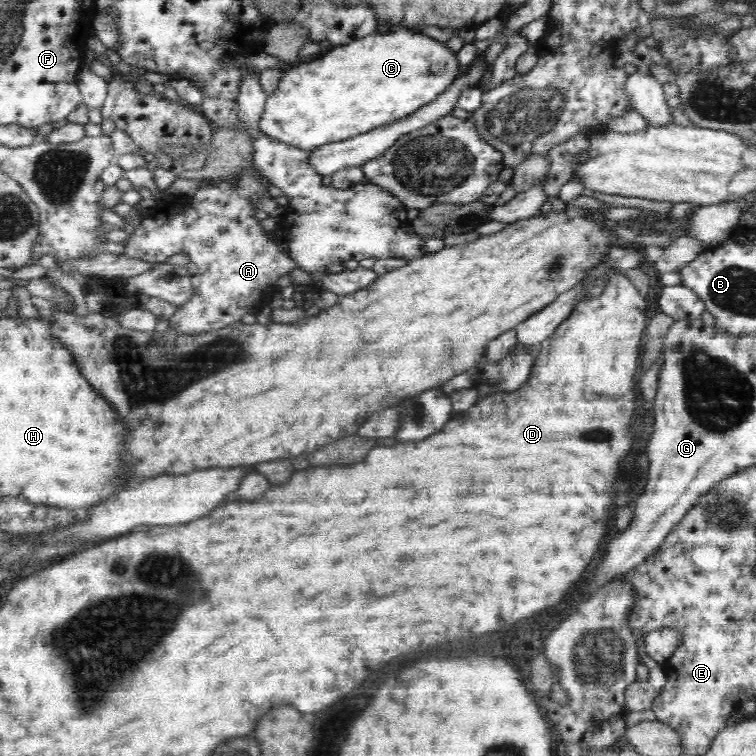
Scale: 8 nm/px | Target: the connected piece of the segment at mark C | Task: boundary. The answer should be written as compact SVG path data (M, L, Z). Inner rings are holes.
M397 27L386 28L386 30L381 30L358 39L356 42L346 44L346 46L340 45L334 47L327 54L314 57L314 62L304 63L300 61L300 66L294 66L294 68L290 68L288 72L284 72L280 82L278 82L276 86L276 92L272 92L266 100L264 112L262 112L260 120L258 120L258 129L262 134L268 136L268 138L280 139L280 142L286 143L290 147L298 147L307 151L311 151L316 147L322 147L328 143L351 139L353 136L370 132L370 130L374 130L374 128L378 128L378 126L384 126L384 124L390 124L390 122L394 122L394 120L400 120L400 118L404 118L404 116L416 112L418 108L422 108L422 106L434 102L434 100L436 100L436 98L438 98L438 96L440 96L440 94L442 94L442 92L444 92L444 90L459 76L460 66L463 66L463 64L458 58L458 54L448 49L445 43L428 37L422 32L412 32L412 30ZM432 64L444 64L446 66L445 72L442 74L432 74L430 71L430 66L432 66Z

